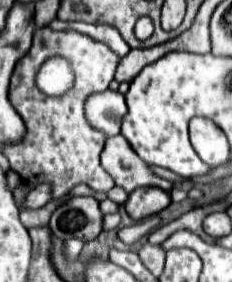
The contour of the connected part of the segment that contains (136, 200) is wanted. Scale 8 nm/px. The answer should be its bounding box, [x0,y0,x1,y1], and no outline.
[125,188,171,220]

